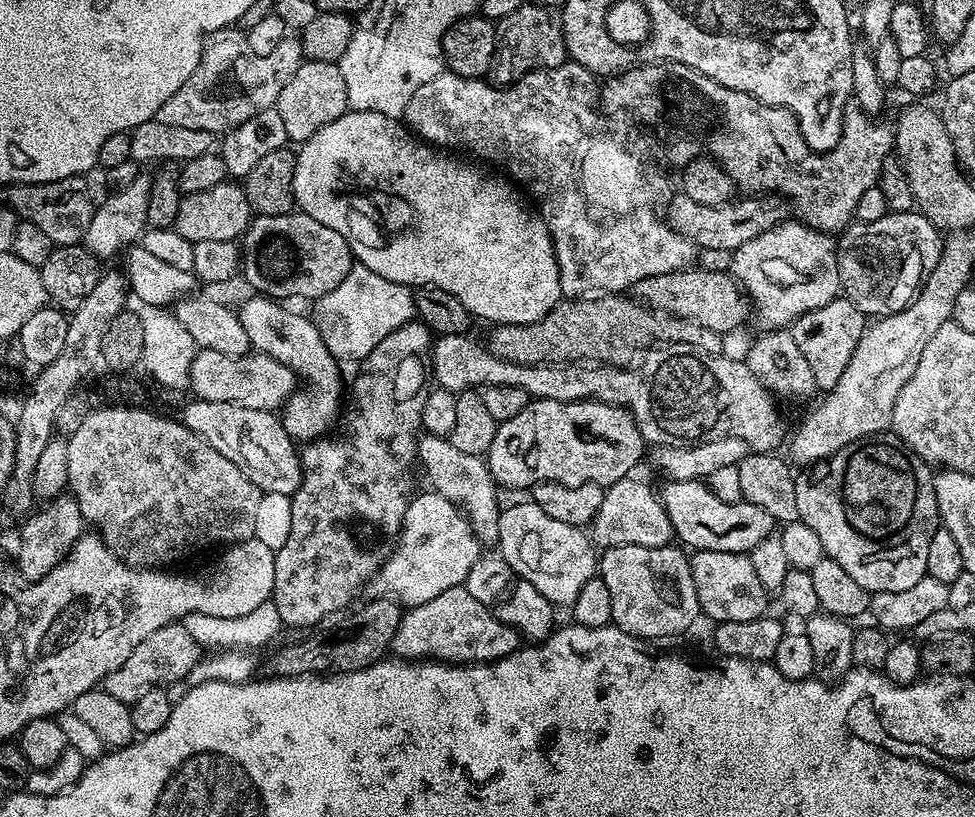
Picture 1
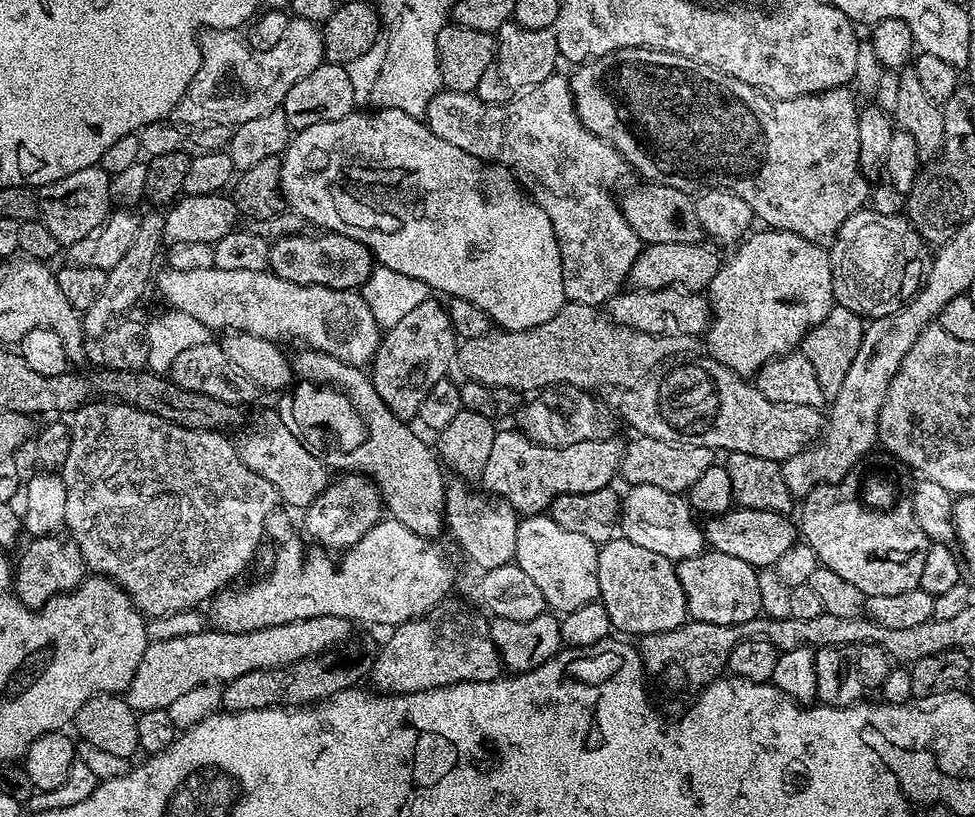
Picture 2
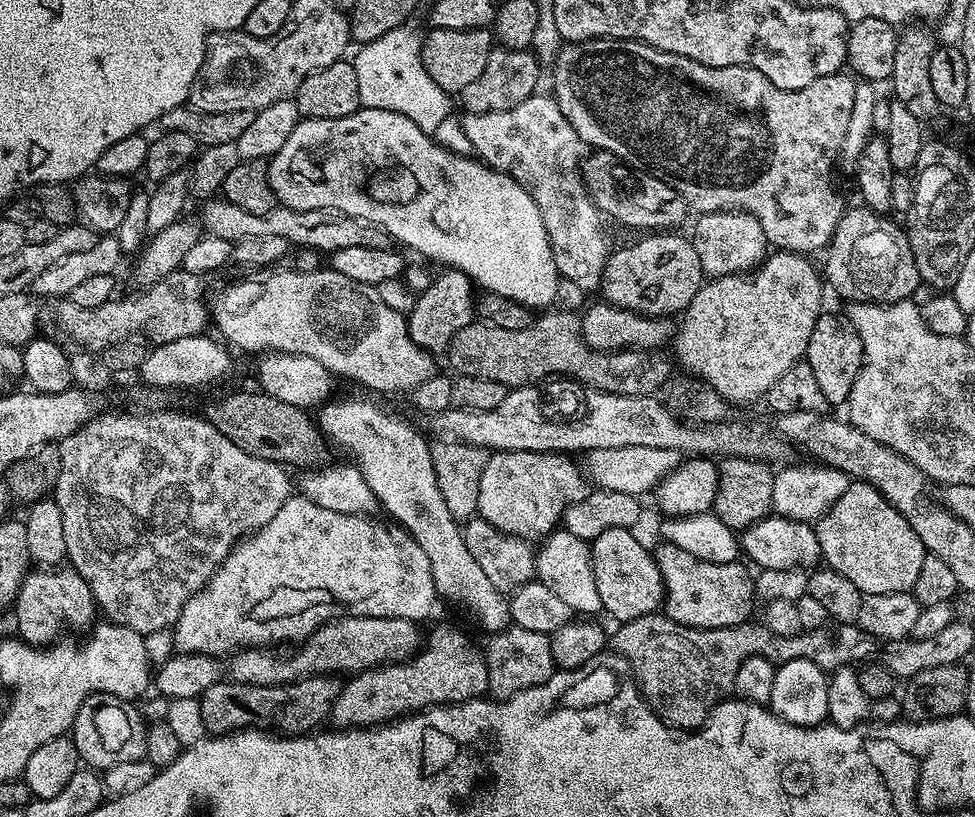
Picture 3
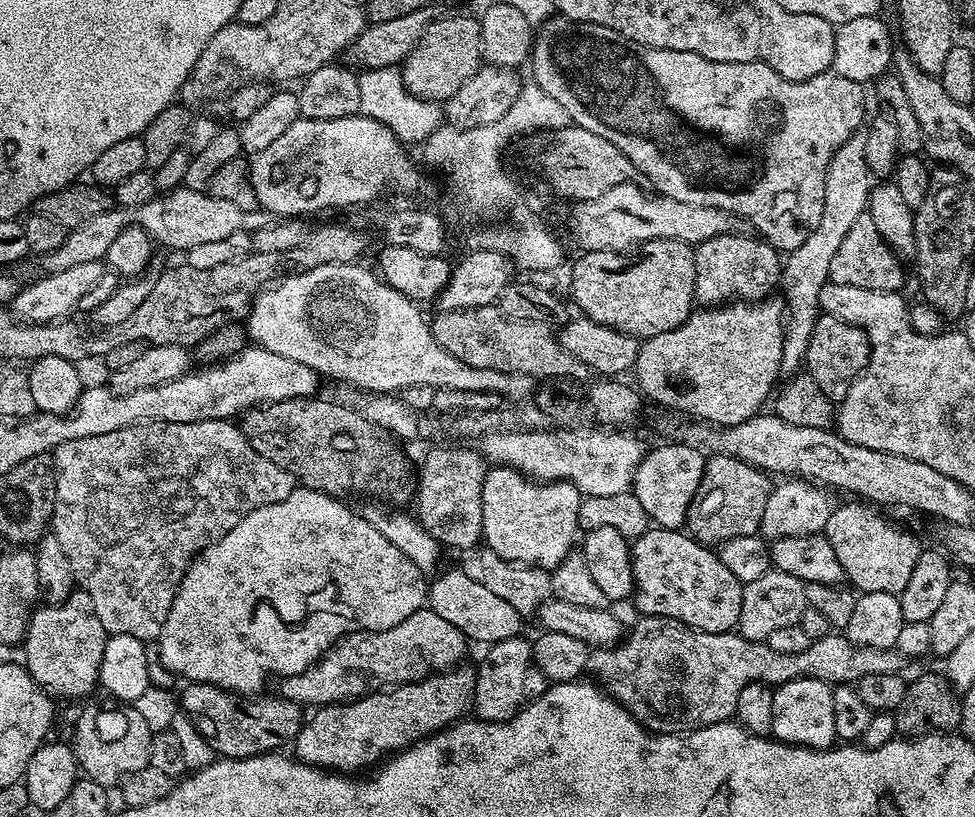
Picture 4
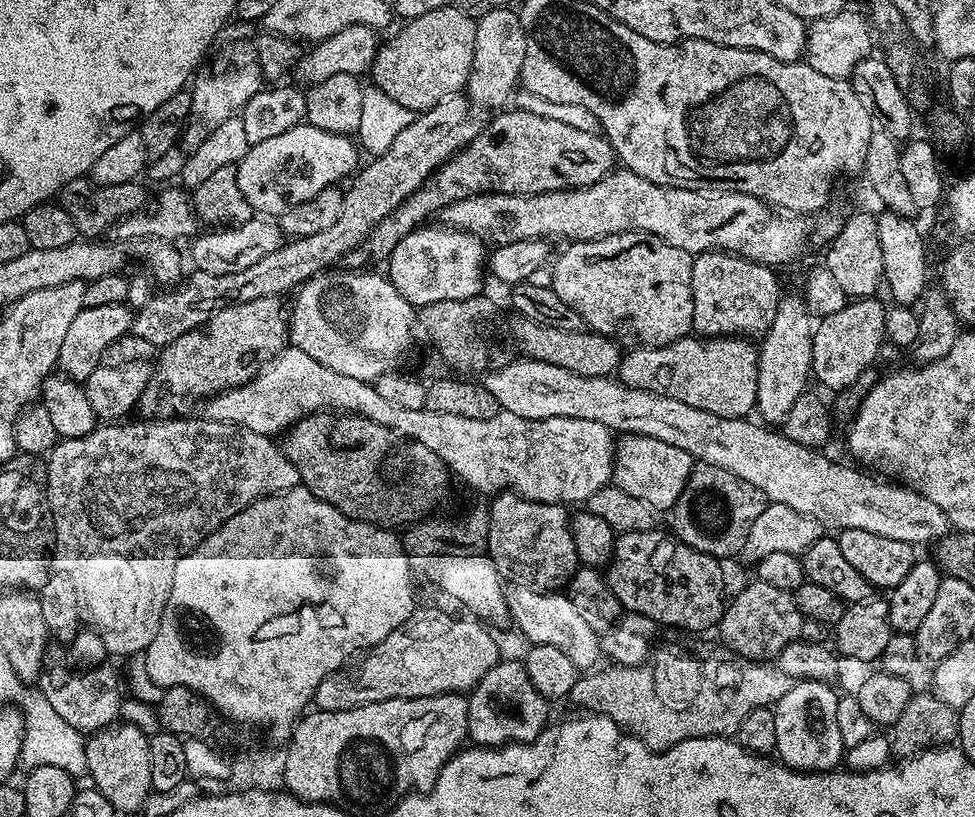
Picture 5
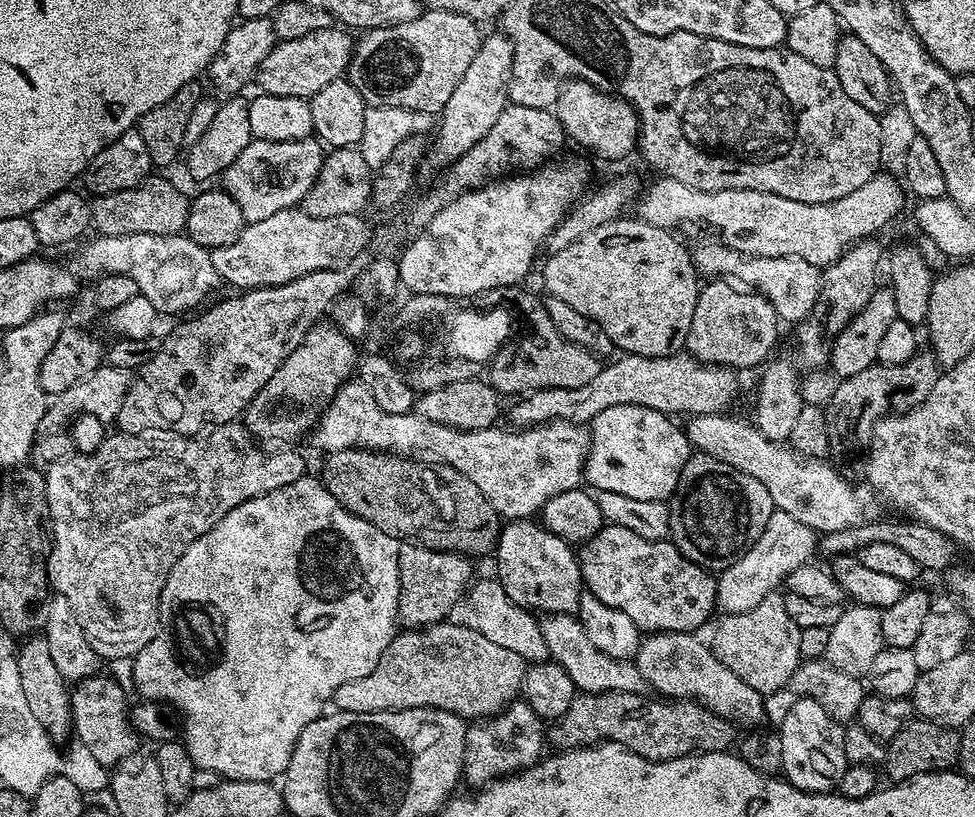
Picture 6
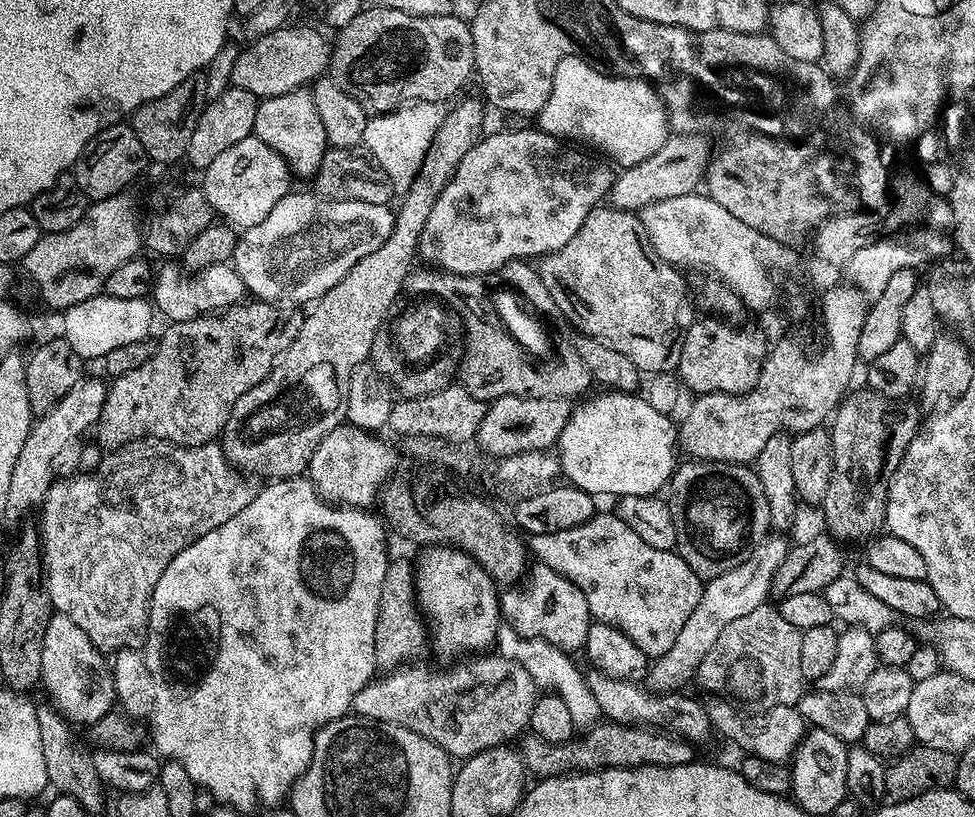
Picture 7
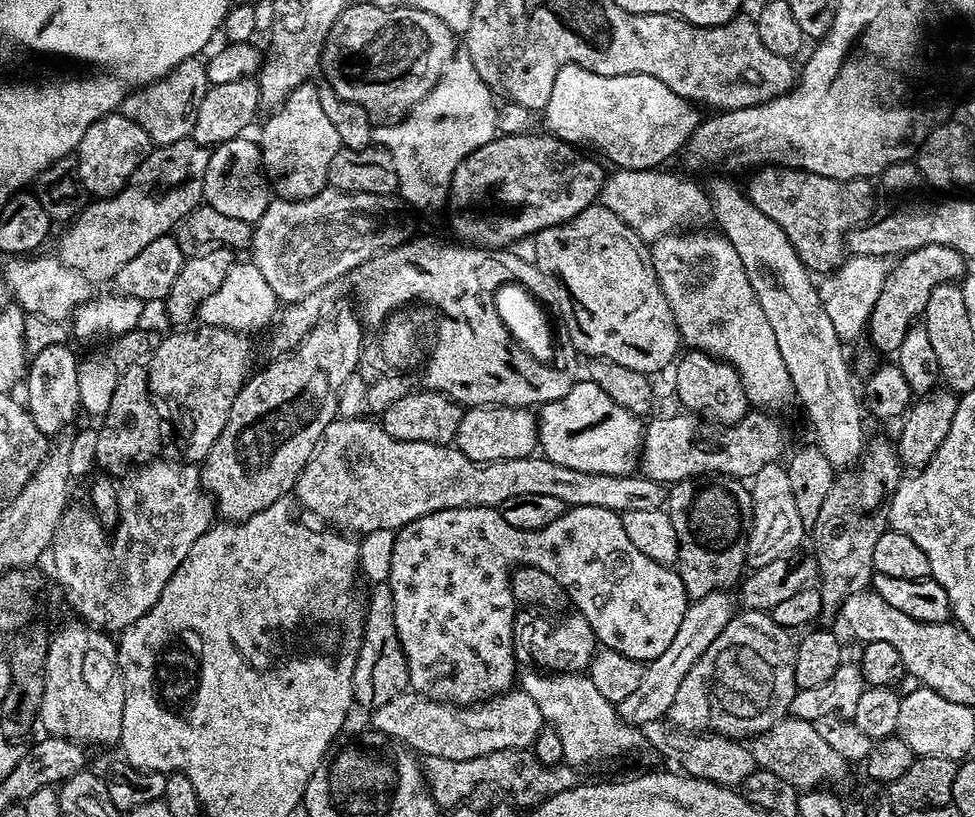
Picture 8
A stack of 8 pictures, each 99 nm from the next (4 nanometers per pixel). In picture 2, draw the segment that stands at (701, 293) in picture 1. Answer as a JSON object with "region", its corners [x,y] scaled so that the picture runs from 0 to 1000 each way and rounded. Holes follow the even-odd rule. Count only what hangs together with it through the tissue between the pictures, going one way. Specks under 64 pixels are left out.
{"region":[[[696,350],[644,356],[631,357],[622,373],[622,386],[638,399],[646,399],[650,404],[676,411],[717,412],[728,395],[726,364],[717,356]]]}

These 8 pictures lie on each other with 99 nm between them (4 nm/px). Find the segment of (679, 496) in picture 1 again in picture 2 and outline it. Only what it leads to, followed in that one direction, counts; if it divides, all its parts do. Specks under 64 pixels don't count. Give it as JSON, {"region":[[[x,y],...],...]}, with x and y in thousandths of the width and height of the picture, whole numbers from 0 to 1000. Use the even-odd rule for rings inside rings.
{"region":[[[752,621],[737,629],[730,629],[721,638],[722,659],[725,670],[732,676],[750,678],[752,683],[761,683],[776,698],[791,696],[818,663],[818,646],[808,638],[803,627],[787,627],[786,624],[769,624],[768,622]]]}

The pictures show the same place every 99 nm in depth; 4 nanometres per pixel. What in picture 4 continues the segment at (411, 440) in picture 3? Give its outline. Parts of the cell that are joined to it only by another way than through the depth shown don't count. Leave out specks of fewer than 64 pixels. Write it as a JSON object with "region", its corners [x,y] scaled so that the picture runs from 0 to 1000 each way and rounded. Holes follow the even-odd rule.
{"region":[[[470,695],[454,700],[452,699],[445,707],[448,709],[444,709],[440,716],[439,742],[457,761],[470,766],[481,785],[504,791],[534,775],[537,756],[523,737],[516,734],[511,727],[504,726],[503,720],[498,718],[493,709],[486,709]]]}

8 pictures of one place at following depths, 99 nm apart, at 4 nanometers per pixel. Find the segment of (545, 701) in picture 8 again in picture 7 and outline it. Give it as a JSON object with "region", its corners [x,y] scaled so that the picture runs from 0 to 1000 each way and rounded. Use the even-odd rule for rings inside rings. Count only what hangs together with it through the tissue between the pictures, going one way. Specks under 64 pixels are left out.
{"region":[[[524,766],[514,767],[511,780],[512,802],[529,808],[550,837],[551,843],[561,845],[563,848],[576,854],[581,864],[585,868],[585,879],[588,887],[607,889],[616,880],[617,873],[609,849],[603,838],[602,826],[590,813],[588,804],[584,799],[570,793],[564,786],[552,783],[544,778],[536,778]]]}

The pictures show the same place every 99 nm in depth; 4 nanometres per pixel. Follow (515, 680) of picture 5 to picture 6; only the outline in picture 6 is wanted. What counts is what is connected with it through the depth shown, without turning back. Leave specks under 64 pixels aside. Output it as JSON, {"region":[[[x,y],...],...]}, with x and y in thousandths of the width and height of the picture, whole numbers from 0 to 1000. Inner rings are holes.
{"region":[[[537,854],[526,857],[516,871],[510,871],[504,879],[485,885],[476,898],[475,958],[495,962],[519,950],[528,950],[550,934],[560,920],[559,891],[559,882]]]}

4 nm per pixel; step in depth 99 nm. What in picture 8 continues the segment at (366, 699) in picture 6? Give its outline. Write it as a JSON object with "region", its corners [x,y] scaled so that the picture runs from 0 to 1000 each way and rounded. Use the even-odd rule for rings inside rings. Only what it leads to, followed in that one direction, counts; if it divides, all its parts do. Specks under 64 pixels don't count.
{"region":[[[419,845],[402,854],[396,864],[381,868],[379,876],[385,895],[409,906],[424,920],[463,930],[485,930],[511,918],[546,916],[560,890],[556,869],[536,845],[522,845],[516,852],[479,864],[454,862]]]}

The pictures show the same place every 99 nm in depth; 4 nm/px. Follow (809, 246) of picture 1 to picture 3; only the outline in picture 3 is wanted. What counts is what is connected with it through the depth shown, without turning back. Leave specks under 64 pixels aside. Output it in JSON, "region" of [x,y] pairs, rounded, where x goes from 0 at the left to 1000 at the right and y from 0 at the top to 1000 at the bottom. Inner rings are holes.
{"region":[[[796,306],[785,317],[778,328],[773,328],[766,335],[736,338],[719,348],[716,360],[712,360],[712,365],[707,370],[706,376],[702,378],[699,383],[702,393],[699,390],[696,393],[693,404],[691,412],[691,427],[693,426],[693,436],[691,435],[692,444],[696,449],[698,446],[710,459],[707,461],[713,463],[715,466],[721,468],[726,474],[731,475],[748,496],[769,494],[777,488],[781,491],[787,483],[790,472],[794,468],[798,468],[798,463],[802,463],[802,458],[806,458],[806,453],[810,453],[810,448],[819,446],[826,439],[829,430],[829,420],[831,419],[831,409],[835,409],[835,399],[843,384],[843,377],[841,377],[841,348],[843,353],[843,338],[839,332],[838,324],[836,328],[829,318],[832,317],[828,312],[818,308]]]}

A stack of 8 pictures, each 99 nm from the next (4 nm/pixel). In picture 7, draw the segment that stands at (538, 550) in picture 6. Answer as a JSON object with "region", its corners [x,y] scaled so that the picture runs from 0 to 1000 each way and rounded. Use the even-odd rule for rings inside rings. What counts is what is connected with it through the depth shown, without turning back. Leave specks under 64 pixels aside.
{"region":[[[553,688],[545,692],[539,709],[532,718],[514,728],[513,743],[516,753],[525,758],[522,759],[524,767],[530,774],[564,786],[584,800],[591,800],[594,793],[596,797],[602,789],[603,772],[609,761],[607,748],[603,745],[601,727],[597,727],[595,718],[585,707]]]}

